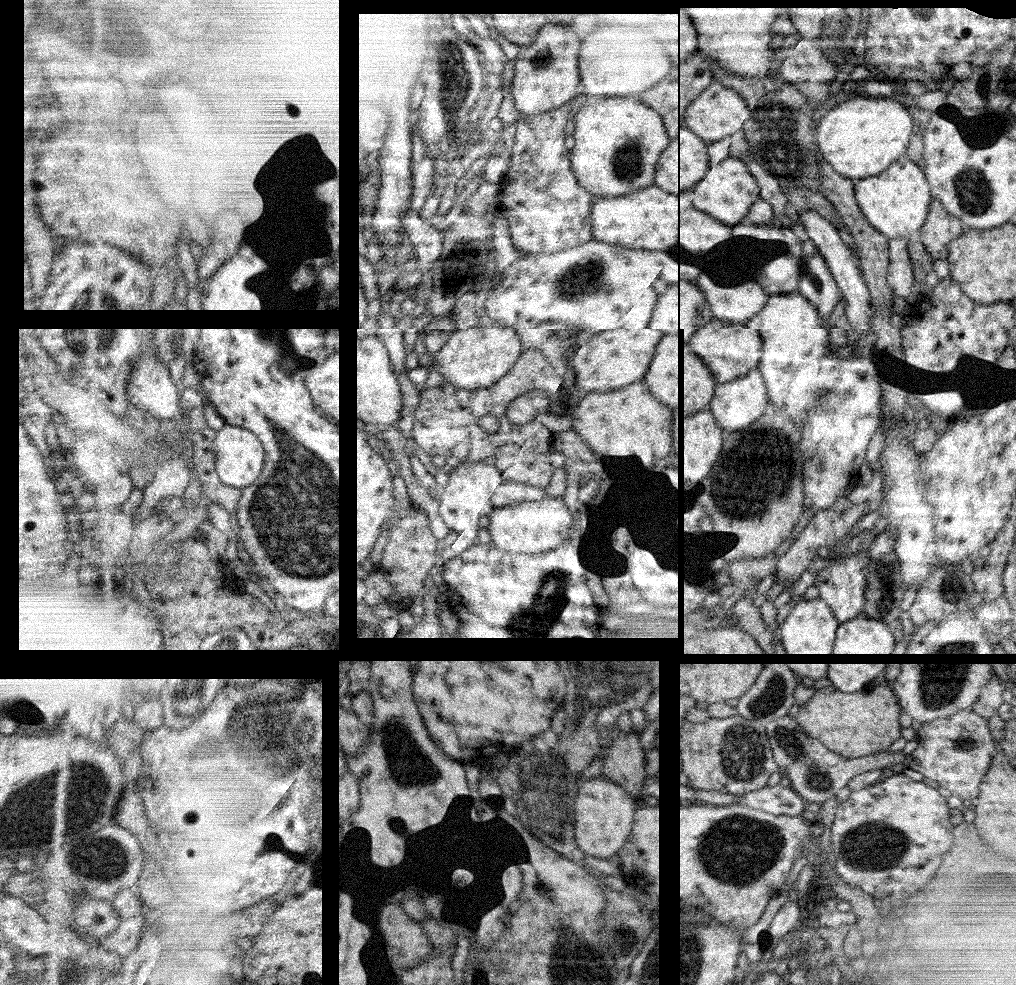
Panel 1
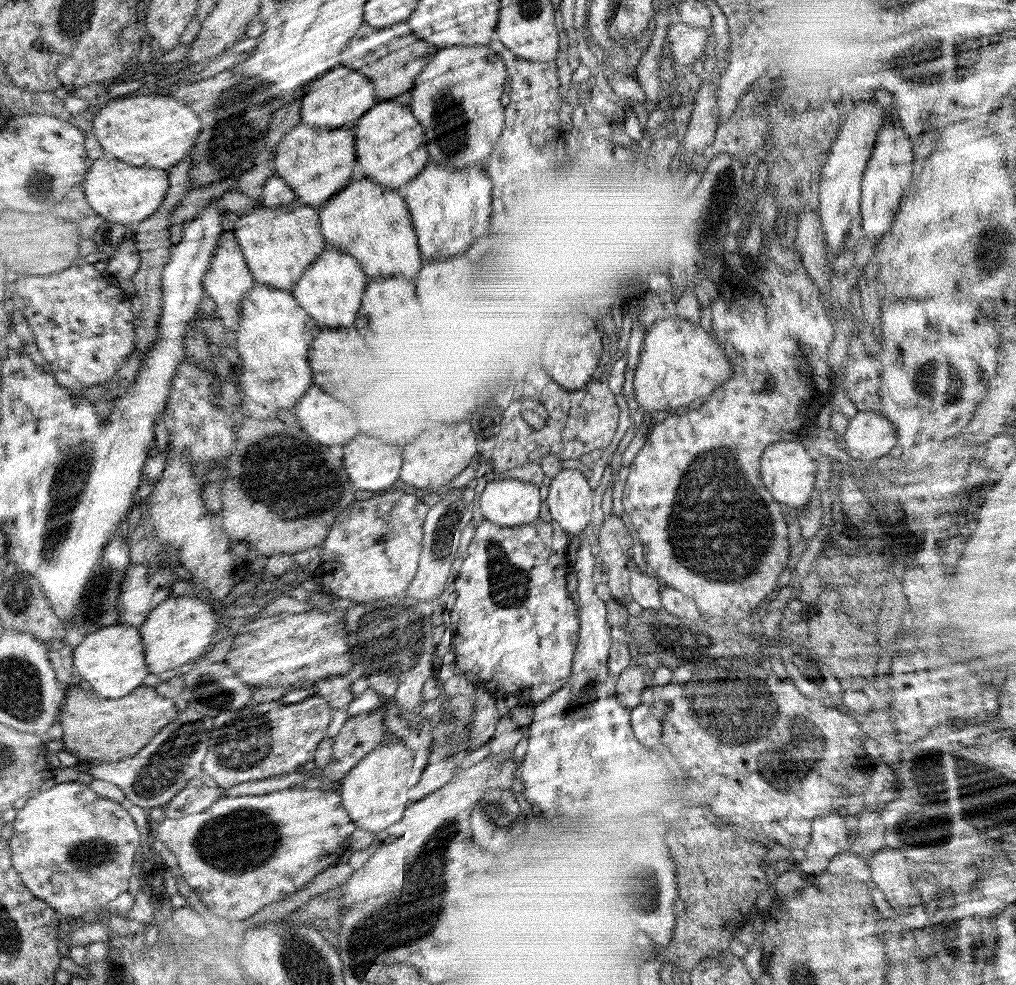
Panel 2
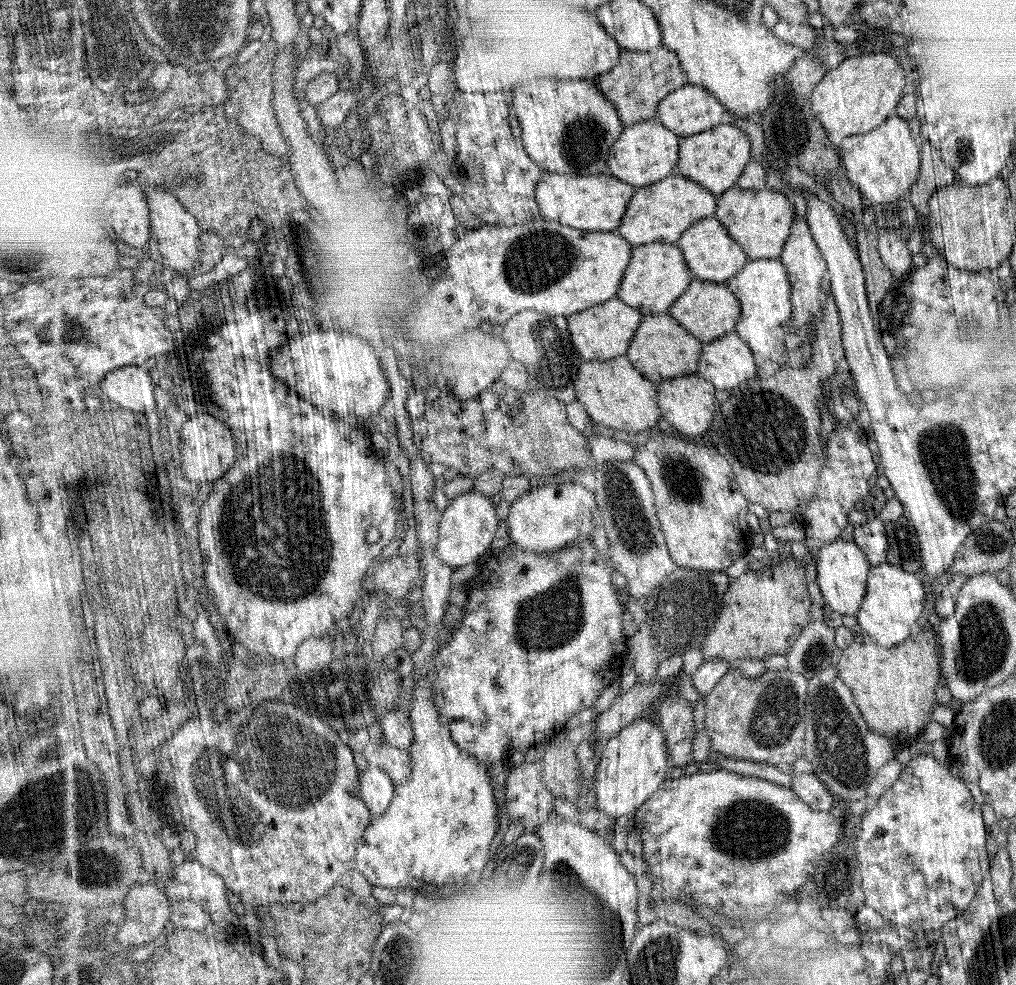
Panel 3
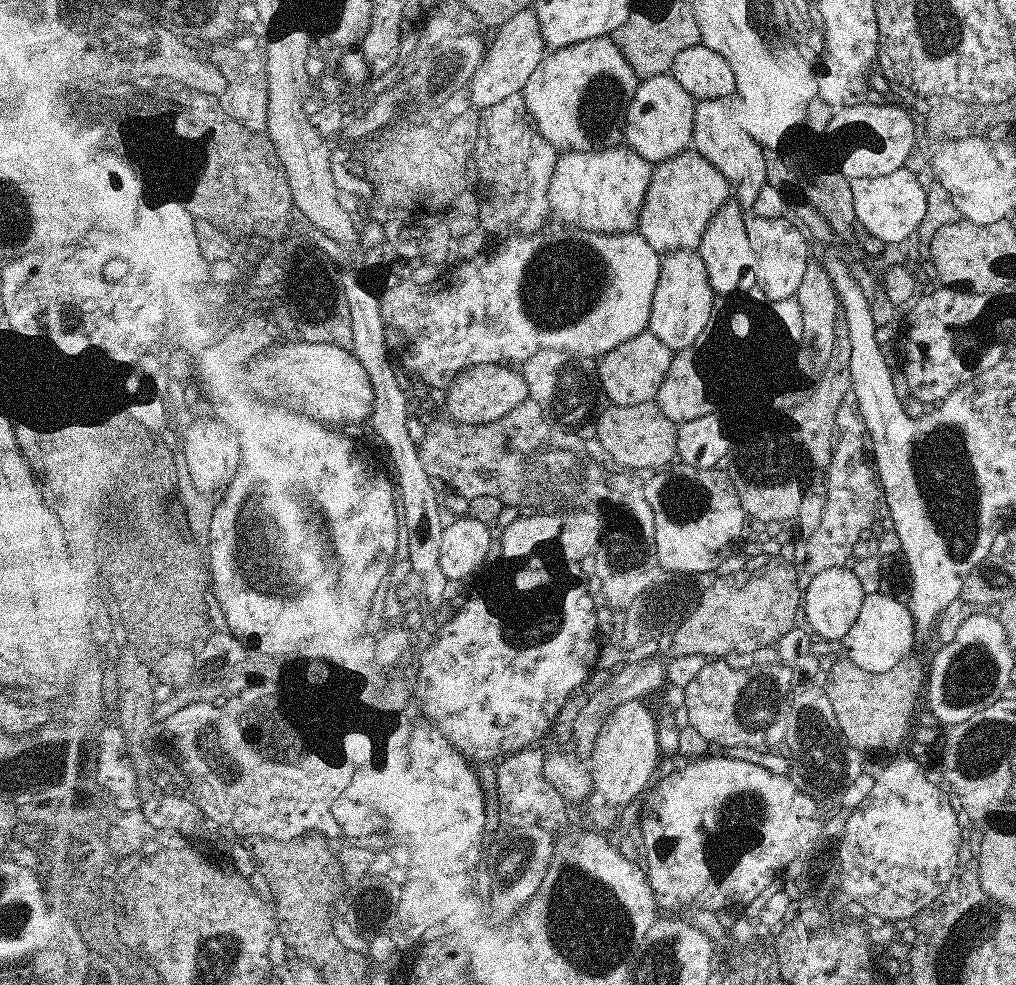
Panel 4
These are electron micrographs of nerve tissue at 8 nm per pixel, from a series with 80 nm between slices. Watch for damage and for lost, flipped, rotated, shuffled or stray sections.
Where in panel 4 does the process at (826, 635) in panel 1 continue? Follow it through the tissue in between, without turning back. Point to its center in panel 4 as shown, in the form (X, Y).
(831, 600)

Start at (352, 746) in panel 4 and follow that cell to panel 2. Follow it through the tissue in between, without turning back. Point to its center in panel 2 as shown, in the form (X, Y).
(647, 728)

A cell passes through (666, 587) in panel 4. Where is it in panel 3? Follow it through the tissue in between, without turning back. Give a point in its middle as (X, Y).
(679, 614)

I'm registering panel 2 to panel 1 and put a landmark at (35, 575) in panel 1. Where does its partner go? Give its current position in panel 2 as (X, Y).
(1004, 618)

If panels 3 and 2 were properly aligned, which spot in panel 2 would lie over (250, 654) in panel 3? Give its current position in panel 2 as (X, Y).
(745, 626)

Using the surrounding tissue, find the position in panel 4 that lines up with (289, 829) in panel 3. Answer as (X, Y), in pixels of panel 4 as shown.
(274, 777)

